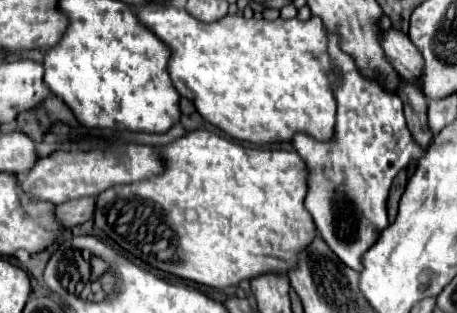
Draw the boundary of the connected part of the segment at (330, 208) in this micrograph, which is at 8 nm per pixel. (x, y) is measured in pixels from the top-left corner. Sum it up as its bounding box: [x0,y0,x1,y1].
[292,34,424,270]

